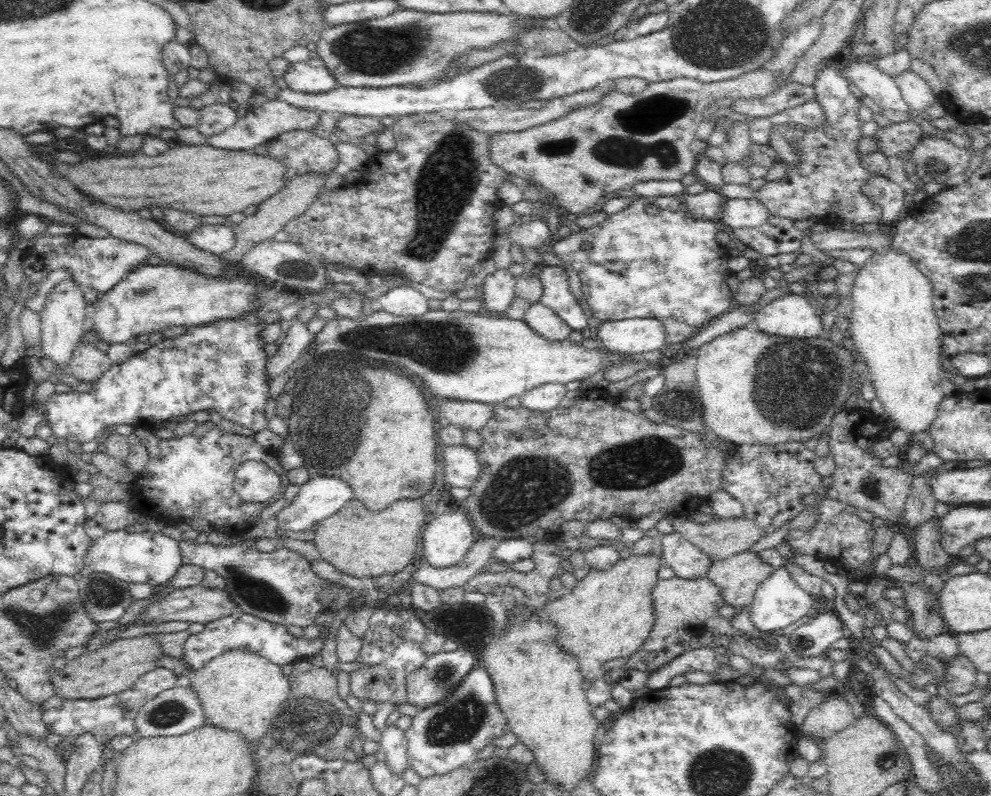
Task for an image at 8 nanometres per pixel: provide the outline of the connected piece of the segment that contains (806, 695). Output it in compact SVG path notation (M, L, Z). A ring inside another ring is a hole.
M790 683L784 686L783 692L792 698L791 705L789 705L790 714L792 715L792 722L794 726L799 728L803 723L805 716L813 709L824 702L828 697L835 696L838 692L812 692L812 690L802 690L800 685Z

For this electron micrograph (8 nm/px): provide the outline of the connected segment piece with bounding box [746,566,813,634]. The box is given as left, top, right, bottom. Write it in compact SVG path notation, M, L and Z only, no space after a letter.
M782 566L775 569L768 578L766 578L753 597L753 601L746 610L750 613L750 618L754 626L763 633L769 633L778 628L786 628L793 622L796 622L802 616L810 614L813 605L813 596L802 590L802 587L792 579L792 575Z

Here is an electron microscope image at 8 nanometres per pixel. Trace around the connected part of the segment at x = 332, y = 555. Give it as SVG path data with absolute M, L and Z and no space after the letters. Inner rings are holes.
M353 498L338 512L319 523L313 543L318 547L322 559L344 575L366 579L396 574L412 563L417 553L418 534L424 530L429 519L423 508L420 498L400 498L384 510L370 511L362 501Z

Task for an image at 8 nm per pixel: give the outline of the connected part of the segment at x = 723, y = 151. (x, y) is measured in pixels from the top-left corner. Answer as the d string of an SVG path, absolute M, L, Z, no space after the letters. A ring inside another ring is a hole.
M736 122L727 132L727 139L722 145L719 147L708 145L702 155L706 155L720 167L730 163L743 163L751 154L751 144L752 140L745 124Z

